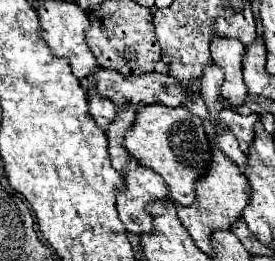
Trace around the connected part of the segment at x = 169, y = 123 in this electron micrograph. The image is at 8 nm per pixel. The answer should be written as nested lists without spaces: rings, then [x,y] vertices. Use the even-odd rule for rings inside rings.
[[[150,104],[138,110],[134,126],[124,134],[124,148],[130,156],[164,178],[170,200],[180,206],[190,206],[194,202],[194,184],[206,172],[210,162],[210,144],[202,120],[186,110],[186,106],[168,108],[162,104]]]

